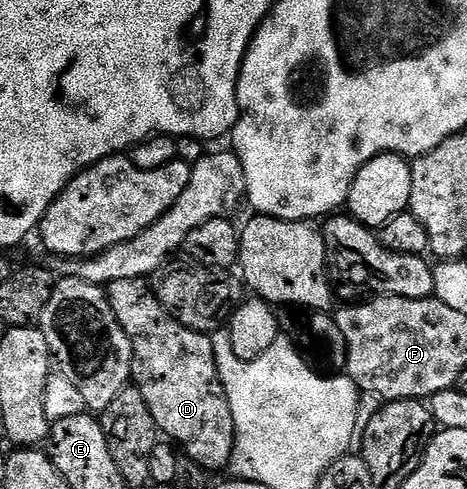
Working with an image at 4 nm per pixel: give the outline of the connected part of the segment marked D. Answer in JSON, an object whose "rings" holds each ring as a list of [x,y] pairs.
{"rings":[[[143,277],[118,279],[110,283],[106,287],[106,296],[122,331],[126,331],[132,344],[132,381],[142,399],[146,399],[146,407],[150,407],[150,415],[154,415],[157,430],[163,436],[165,433],[168,436],[165,438],[175,443],[187,460],[198,463],[205,471],[227,470],[232,464],[232,452],[236,442],[234,415],[230,415],[230,403],[220,382],[211,336],[206,333],[195,333],[175,321],[164,310],[162,303],[158,303],[151,284]]]}

